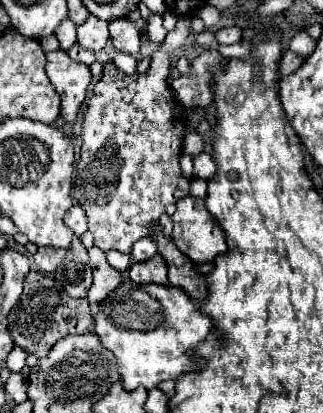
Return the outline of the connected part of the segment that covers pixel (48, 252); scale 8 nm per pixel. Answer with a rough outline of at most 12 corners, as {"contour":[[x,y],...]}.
{"contour":[[49,248],[37,250],[33,256],[41,272],[51,274],[65,258],[67,250]]}

